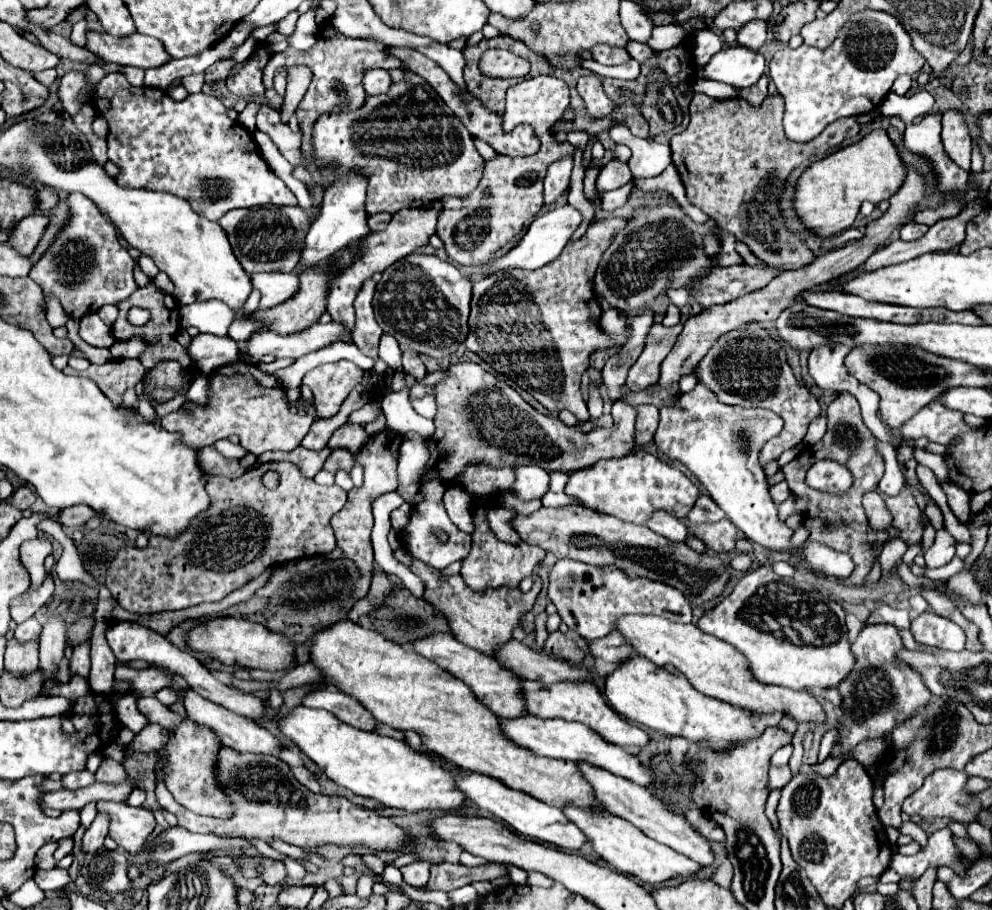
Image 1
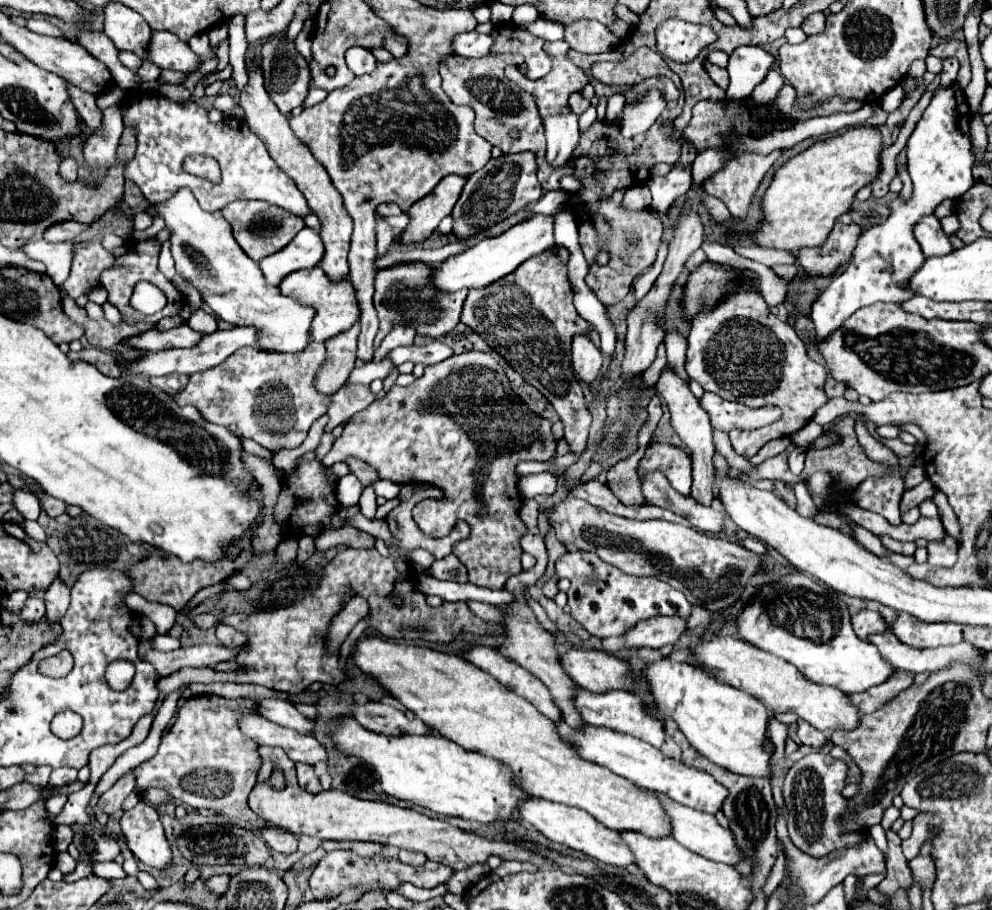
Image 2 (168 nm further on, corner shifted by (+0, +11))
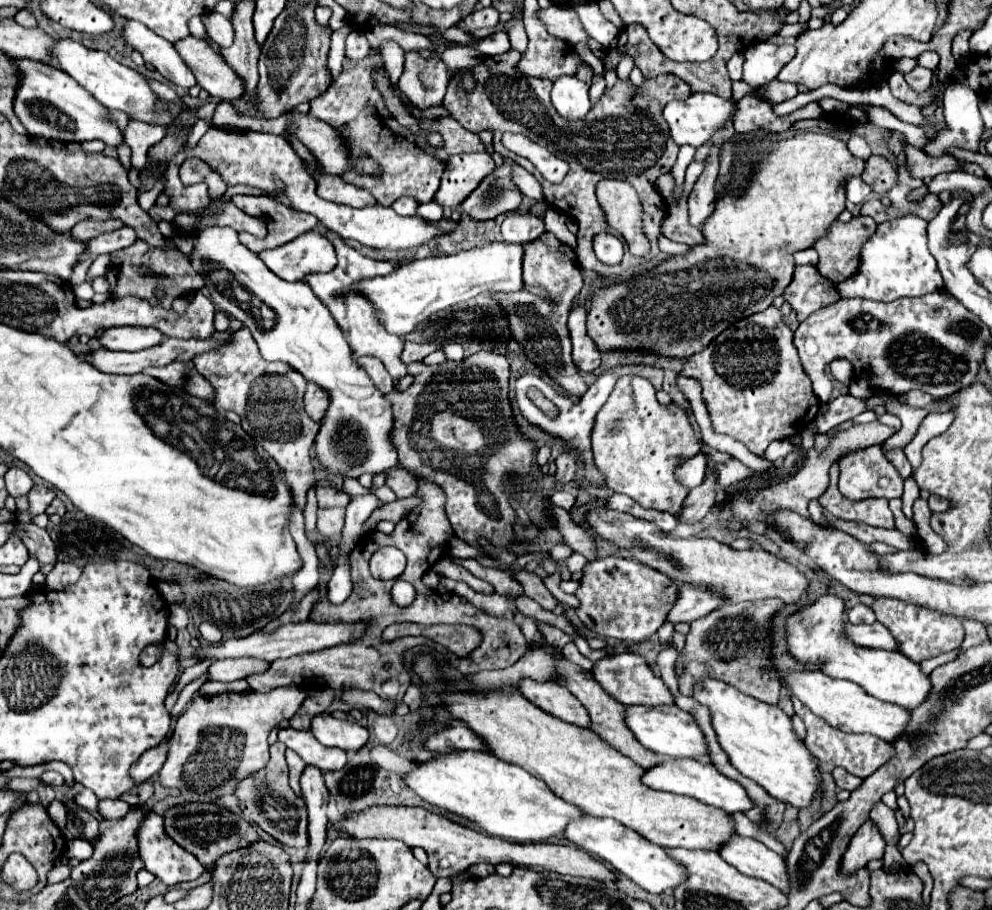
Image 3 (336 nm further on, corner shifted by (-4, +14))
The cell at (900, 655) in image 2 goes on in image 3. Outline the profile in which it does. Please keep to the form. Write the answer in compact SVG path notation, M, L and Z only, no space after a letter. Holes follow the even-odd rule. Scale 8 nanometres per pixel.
M880 622L874 624L846 624L846 634L848 638L858 644L858 646L866 646L866 648L884 648L884 650L898 650L898 642L894 642L894 638L890 636L890 632L886 630L886 626L882 626Z

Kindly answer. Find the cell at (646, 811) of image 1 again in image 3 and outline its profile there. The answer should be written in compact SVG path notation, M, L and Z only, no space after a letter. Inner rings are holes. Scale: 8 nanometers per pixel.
M732 834L728 842L724 842L724 848L718 850L720 858L738 868L742 874L750 874L756 878L766 878L772 886L778 890L788 890L788 876L786 876L786 862L780 854L772 852L762 842Z

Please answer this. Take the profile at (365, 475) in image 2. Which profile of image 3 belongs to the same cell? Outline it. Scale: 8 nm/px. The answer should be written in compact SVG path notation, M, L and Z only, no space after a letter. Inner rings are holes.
M390 468L384 474L386 474L386 486L390 486L398 498L408 498L416 492L416 478L406 470Z

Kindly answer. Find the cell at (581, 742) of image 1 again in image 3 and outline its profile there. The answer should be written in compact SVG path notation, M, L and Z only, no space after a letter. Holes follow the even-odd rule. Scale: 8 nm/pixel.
M666 758L666 762L660 762L660 764L644 770L642 782L646 786L650 786L652 790L664 790L664 792L672 792L672 794L690 796L690 798L696 798L696 800L708 804L708 806L720 808L728 814L744 812L752 806L752 800L748 798L746 790L738 782L722 776L712 764L700 762L694 758Z

